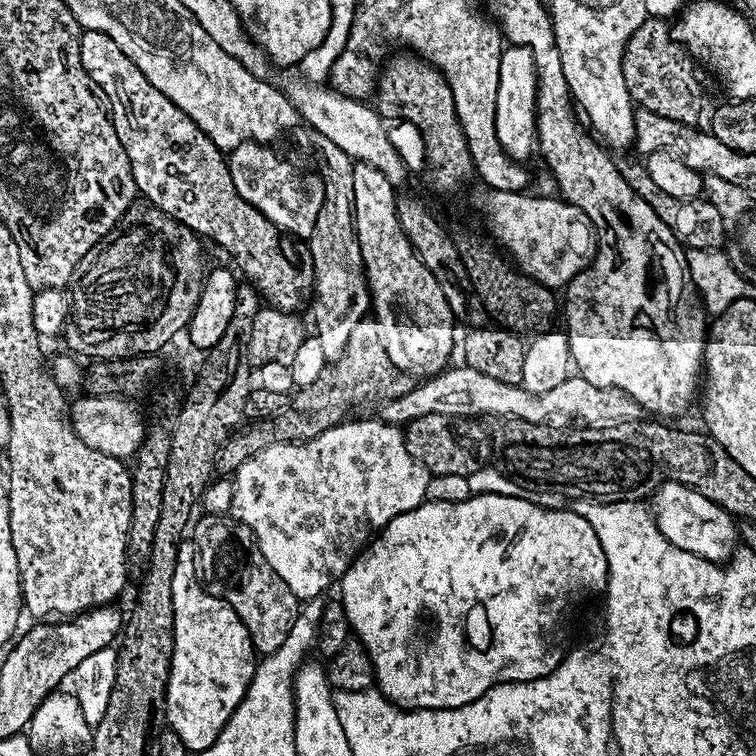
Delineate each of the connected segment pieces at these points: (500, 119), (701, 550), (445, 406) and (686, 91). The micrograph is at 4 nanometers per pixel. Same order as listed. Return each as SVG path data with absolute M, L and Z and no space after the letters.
M521 44L505 47L498 66L498 98L494 106L494 130L498 130L498 142L512 160L528 162L537 151L536 139L536 67L529 48Z
M668 480L657 492L652 493L650 511L656 517L657 530L674 546L678 546L678 550L686 550L698 558L713 562L727 562L737 551L737 521L726 510L722 510L722 506L710 502L710 498L706 498L706 494L697 488Z
M465 366L456 367L449 367L437 376L421 379L410 390L410 394L402 394L402 398L386 401L382 406L384 423L406 426L414 418L422 418L426 414L446 414L469 418L513 416L513 421L516 422L605 428L635 424L646 416L644 409L638 402L634 402L634 398L630 398L630 394L617 388L594 386L578 374L569 374L566 382L561 382L546 394L530 394L530 390L521 388L518 384L506 385L478 370Z
M649 18L626 42L622 78L626 78L626 90L630 90L633 105L692 126L700 116L700 80L695 67L693 57L676 39L669 21Z

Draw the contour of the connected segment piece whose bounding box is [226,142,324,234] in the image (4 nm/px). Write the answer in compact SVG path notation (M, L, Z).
M249 142L238 145L233 152L227 153L230 178L234 178L234 186L250 206L257 208L261 214L281 233L296 232L307 225L310 218L315 218L324 201L323 187L316 186L312 196L304 189L300 176L275 152L275 147L267 144Z

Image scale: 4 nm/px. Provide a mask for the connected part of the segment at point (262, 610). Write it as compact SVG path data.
M204 514L201 517L191 529L190 540L196 546L196 566L204 587L228 603L234 614L242 618L242 626L246 626L250 642L261 657L274 654L274 650L286 642L286 634L290 634L290 626L296 621L296 595L278 574L274 574L270 562L266 562L256 544L254 534L242 521L231 514Z

